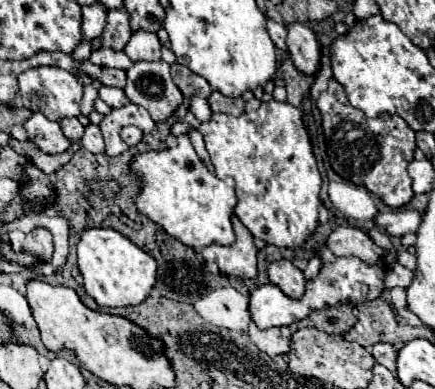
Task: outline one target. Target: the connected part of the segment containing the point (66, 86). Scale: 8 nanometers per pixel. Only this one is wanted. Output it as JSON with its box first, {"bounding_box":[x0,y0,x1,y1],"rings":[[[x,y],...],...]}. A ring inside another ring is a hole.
{"bounding_box":[19,67,83,121],"rings":[[[33,67],[27,69],[19,75],[19,95],[23,97],[23,105],[27,109],[31,109],[33,113],[41,113],[45,115],[49,121],[61,121],[63,117],[79,117],[79,105],[81,105],[81,97],[83,97],[83,85],[75,79],[73,73],[63,71],[59,67]]]}

